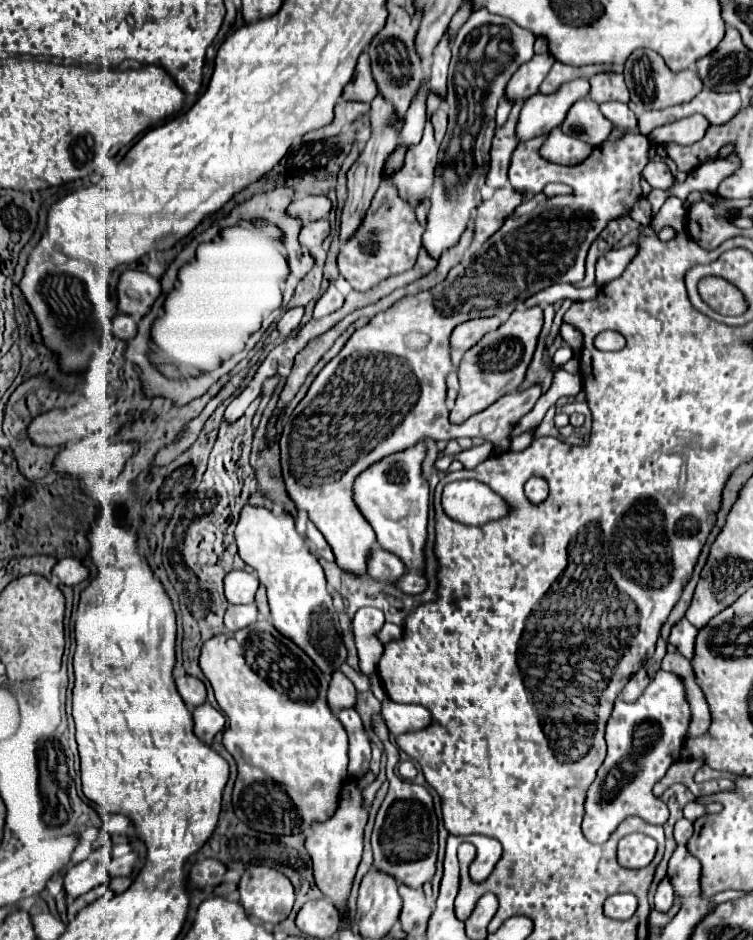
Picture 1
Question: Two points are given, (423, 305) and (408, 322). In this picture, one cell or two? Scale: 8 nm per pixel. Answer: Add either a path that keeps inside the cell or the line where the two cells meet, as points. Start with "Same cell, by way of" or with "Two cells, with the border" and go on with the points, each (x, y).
Same cell, by way of (413, 312)

